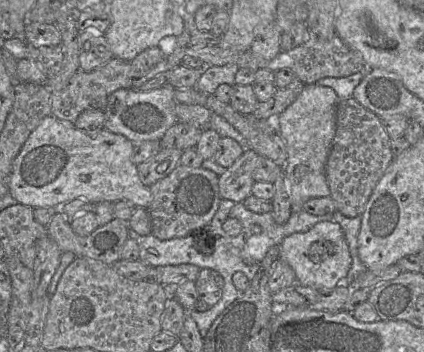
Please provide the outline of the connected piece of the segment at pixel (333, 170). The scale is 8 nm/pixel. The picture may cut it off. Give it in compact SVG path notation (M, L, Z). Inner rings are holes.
M353 97L339 100L336 110L336 133L326 162L326 179L330 197L336 208L346 217L361 216L366 204L390 165L393 154L390 137L382 126L381 119L363 107Z

